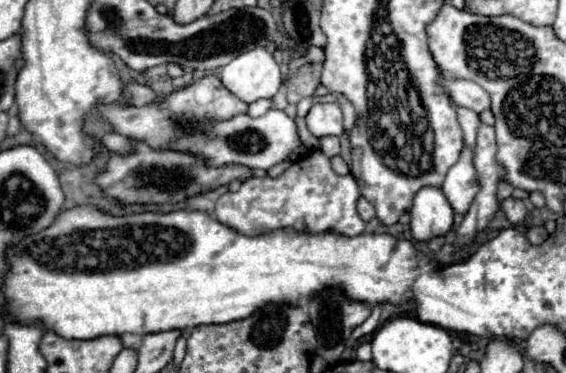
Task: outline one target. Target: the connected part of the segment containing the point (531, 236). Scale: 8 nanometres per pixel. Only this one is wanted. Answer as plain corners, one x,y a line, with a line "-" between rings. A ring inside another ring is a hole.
529,227
527,229
527,239
531,245
541,245
547,237
549,237
549,233
545,231
545,227

